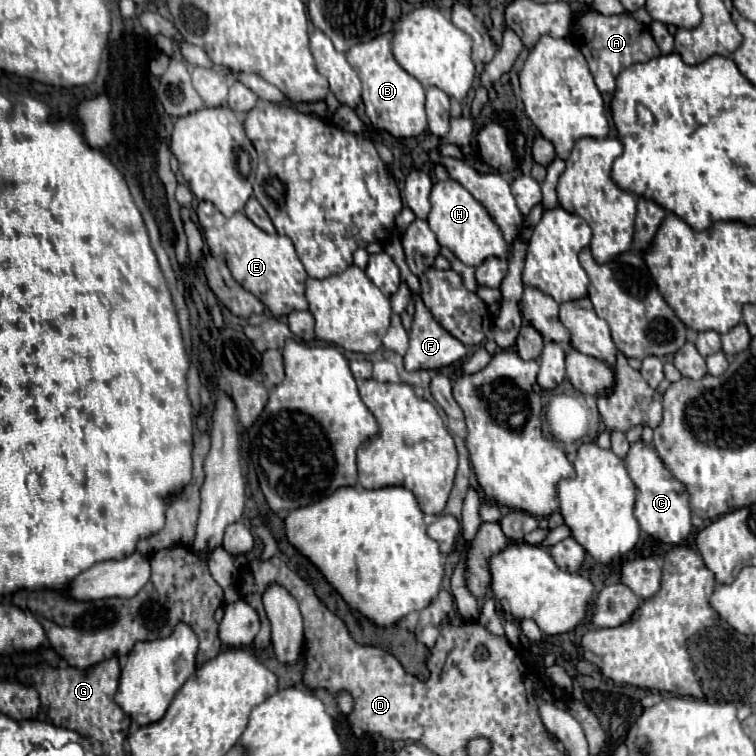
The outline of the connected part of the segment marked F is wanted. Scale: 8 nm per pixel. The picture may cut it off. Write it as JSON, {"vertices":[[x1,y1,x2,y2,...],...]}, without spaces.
{"vertices":[[416,296,414,302,416,314,410,328,410,348,404,354,406,370,436,370,466,356,466,346,434,320,424,302]]}

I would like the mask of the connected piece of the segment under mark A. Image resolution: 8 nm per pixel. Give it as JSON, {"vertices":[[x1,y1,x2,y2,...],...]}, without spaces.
{"vertices":[[584,10,580,14,574,14,570,40,584,54,598,90,608,92,608,94,616,90,616,78,626,66,632,66,636,62,648,62,650,58,660,56,658,44,654,42,650,28,634,20,632,14,628,12,602,16,596,10]]}

